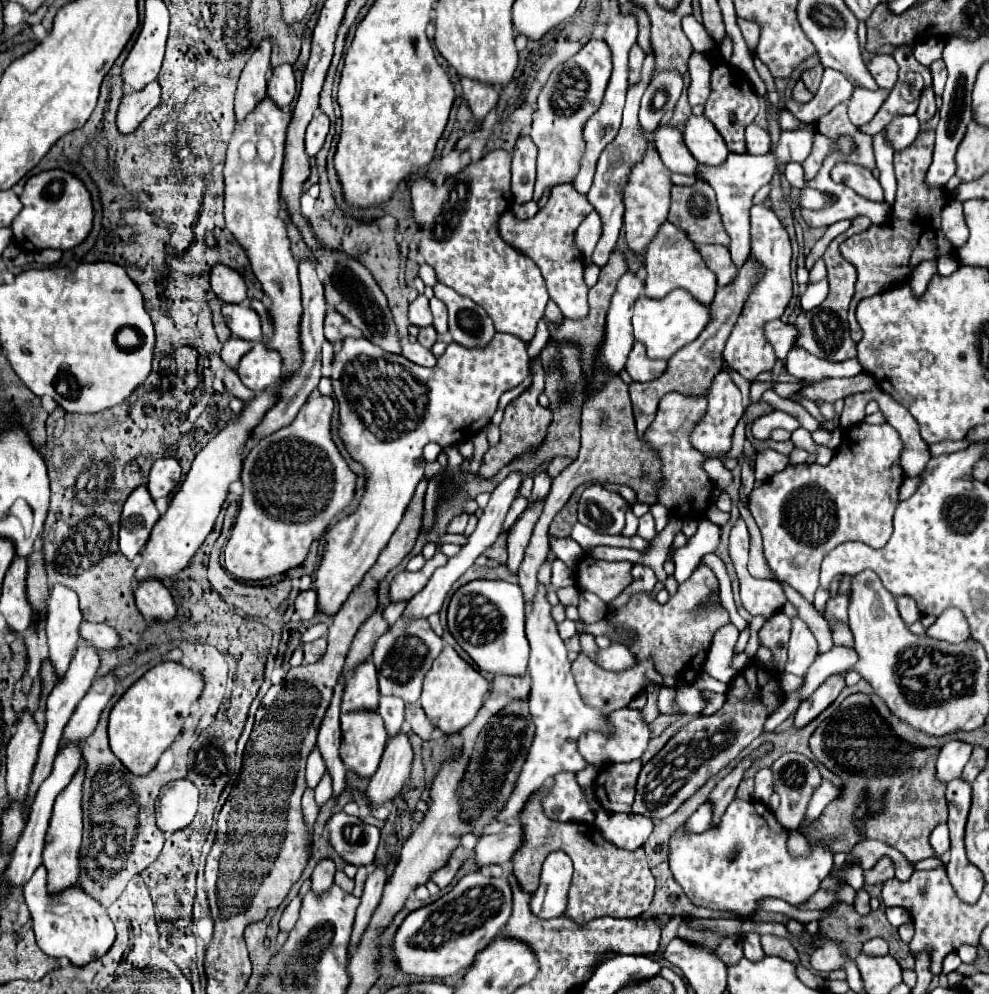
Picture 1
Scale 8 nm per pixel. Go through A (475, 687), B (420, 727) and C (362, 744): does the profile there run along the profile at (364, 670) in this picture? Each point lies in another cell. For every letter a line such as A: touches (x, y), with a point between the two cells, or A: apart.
A: apart
B: apart
C: touches (360, 711)

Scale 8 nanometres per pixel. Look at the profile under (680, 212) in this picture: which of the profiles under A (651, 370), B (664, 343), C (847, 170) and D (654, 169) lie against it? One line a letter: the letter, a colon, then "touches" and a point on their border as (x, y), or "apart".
A: apart
B: apart
C: apart
D: touches (670, 202)

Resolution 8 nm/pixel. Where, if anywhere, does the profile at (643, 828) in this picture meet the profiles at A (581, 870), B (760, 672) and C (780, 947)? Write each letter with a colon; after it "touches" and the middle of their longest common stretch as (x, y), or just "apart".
A: touches (612, 843)
B: touches (642, 815)
C: apart

